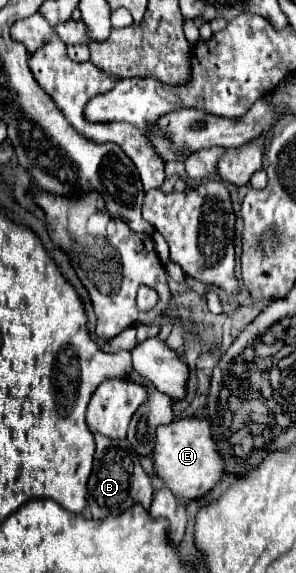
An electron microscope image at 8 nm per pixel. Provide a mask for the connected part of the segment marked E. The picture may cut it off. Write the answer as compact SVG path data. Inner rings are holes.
M189 416L189 418L173 420L167 426L159 426L153 460L161 482L167 484L171 492L179 496L179 500L187 500L187 502L211 492L219 484L225 472L225 462L213 440L209 418Z

